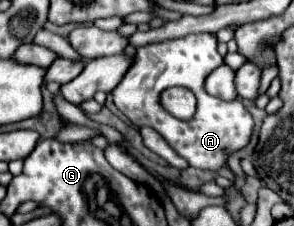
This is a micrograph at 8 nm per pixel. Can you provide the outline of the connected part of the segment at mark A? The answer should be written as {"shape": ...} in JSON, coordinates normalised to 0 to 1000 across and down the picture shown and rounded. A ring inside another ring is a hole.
{"shape":[[[718,146],[636,155],[616,173],[514,190],[500,208],[473,208],[439,314],[412,350],[412,367],[384,394],[384,447],[398,482],[459,553],[507,553],[622,695],[650,739],[738,757],[752,748],[779,686],[847,633],[861,580],[861,527],[827,473],[820,447],[759,447],[697,412],[690,367],[697,341],[759,279],[759,252],[738,226],[738,164]],[[616,376],[650,394],[670,420],[670,500],[643,535],[609,535],[575,509],[541,465],[541,412],[568,385]]]}

